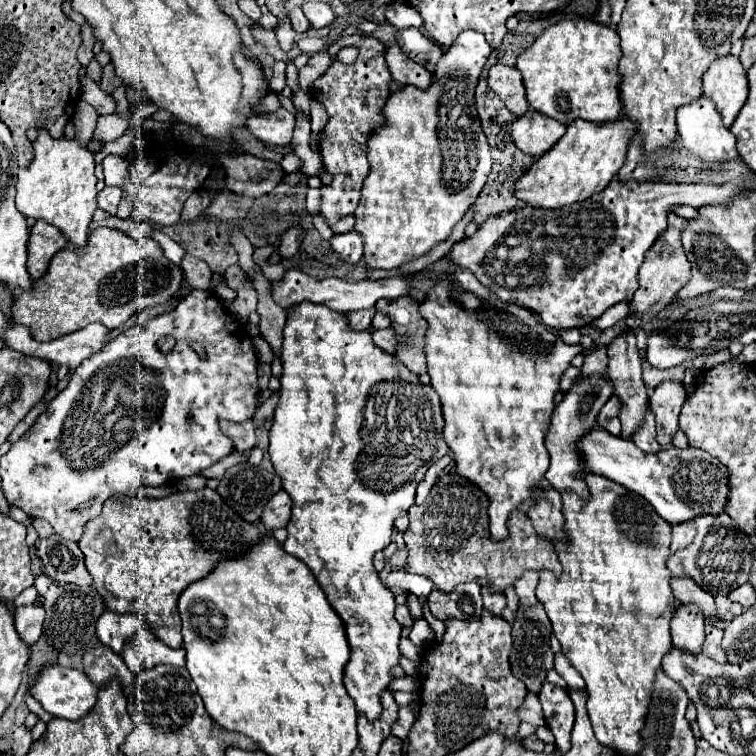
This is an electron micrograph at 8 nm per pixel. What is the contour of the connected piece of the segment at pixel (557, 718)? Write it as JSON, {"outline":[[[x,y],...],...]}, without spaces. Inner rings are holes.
{"outline":[[[550,683],[542,685],[540,703],[544,709],[546,725],[556,737],[556,753],[564,755],[570,747],[570,733],[574,727],[574,707],[568,697],[568,691],[562,687],[554,687]]]}

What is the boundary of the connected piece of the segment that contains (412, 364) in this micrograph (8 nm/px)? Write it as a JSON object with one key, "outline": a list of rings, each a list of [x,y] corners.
{"outline":[[[400,297],[396,299],[398,305],[406,311],[410,311],[410,323],[398,325],[392,321],[394,335],[398,339],[394,357],[400,359],[410,371],[416,375],[426,373],[426,355],[424,355],[424,339],[428,331],[426,319],[420,315],[420,303],[412,297]]]}

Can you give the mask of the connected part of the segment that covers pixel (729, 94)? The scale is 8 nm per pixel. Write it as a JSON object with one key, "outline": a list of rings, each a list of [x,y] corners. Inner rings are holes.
{"outline":[[[726,55],[714,61],[704,73],[704,95],[712,99],[722,115],[724,127],[730,127],[748,97],[746,71],[738,57]]]}

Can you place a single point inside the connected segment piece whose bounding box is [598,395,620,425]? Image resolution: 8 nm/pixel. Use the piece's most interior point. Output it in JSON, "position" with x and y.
{"position":[612,405]}

